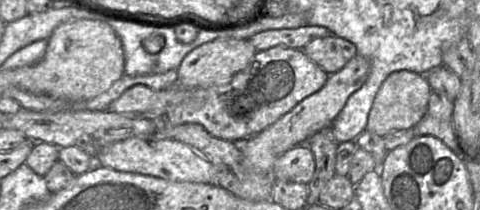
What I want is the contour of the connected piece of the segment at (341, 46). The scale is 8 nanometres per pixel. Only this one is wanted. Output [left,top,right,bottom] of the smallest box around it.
[301,36,357,75]

